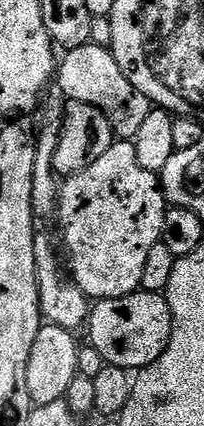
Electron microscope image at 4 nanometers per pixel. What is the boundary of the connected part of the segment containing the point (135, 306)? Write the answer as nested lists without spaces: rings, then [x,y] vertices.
[[[139,290],[120,298],[97,301],[90,309],[89,328],[88,344],[100,352],[105,363],[141,370],[164,354],[172,334],[172,310],[163,293]]]

